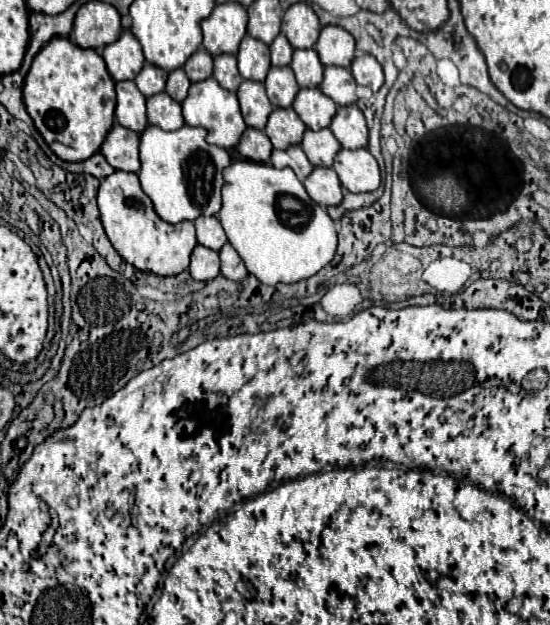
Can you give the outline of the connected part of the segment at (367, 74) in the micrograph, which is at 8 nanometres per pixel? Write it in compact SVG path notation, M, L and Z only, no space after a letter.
M367 53L357 55L351 63L351 73L353 73L357 85L369 87L373 93L379 91L383 85L383 69L373 55L367 55Z

